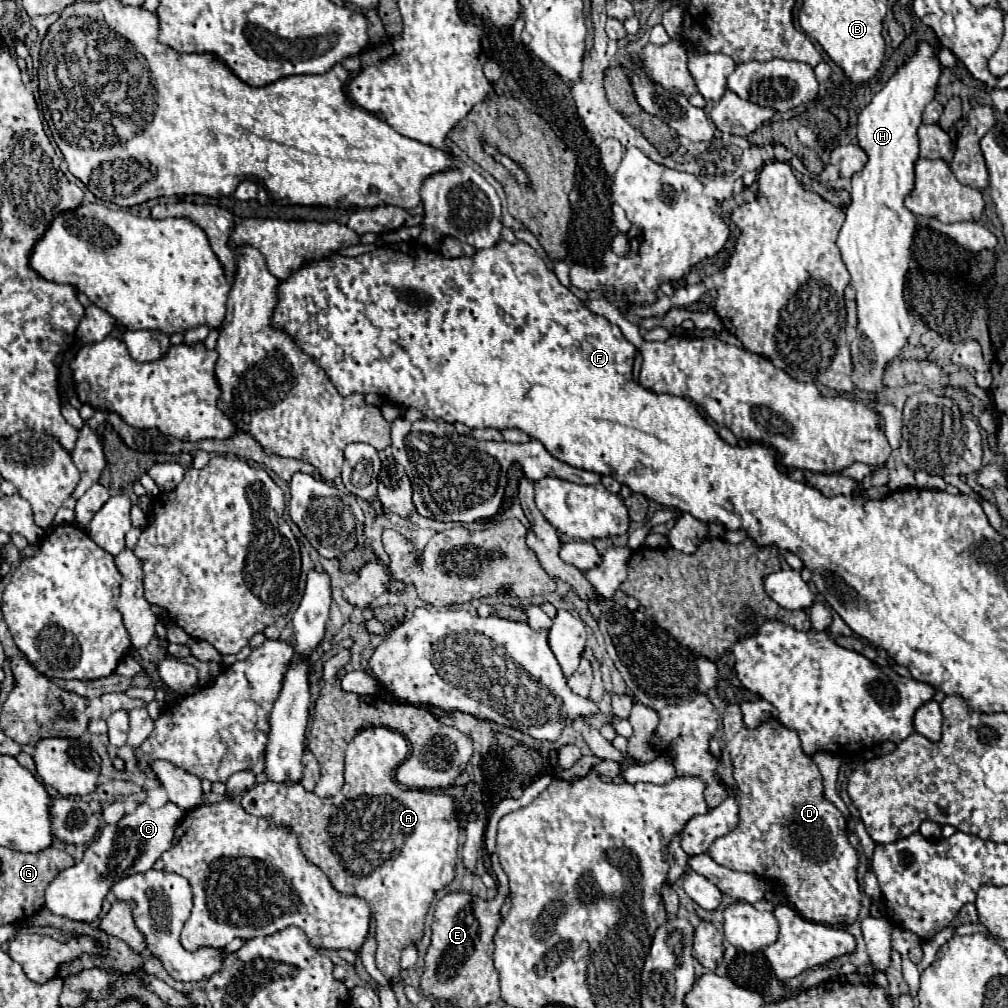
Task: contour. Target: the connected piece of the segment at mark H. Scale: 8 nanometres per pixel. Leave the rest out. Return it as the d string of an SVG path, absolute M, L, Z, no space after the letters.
M919 41L913 55L897 67L893 77L859 113L857 145L867 153L867 163L851 177L851 205L845 211L847 217L839 231L837 247L851 273L851 285L857 291L859 339L851 341L851 379L859 391L875 397L881 397L885 389L881 379L887 365L899 357L911 335L911 317L903 299L903 287L909 271L915 215L903 205L903 199L913 191L913 167L919 159L917 129L925 105L935 97L939 77L939 47Z

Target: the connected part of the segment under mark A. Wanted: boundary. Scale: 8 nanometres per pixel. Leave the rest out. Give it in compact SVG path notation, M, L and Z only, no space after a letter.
M367 727L359 731L345 749L345 785L335 797L317 797L299 783L285 785L269 781L249 789L241 797L241 805L247 813L267 817L271 823L293 831L307 861L317 865L339 893L361 897L369 905L375 921L377 969L389 983L399 981L401 951L421 941L425 917L437 891L453 881L459 847L459 821L455 819L453 799L443 793L405 789L395 781L395 767L403 763L407 755L409 745L403 735L387 727Z

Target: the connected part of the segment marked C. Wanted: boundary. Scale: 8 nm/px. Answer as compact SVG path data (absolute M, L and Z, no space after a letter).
M141 803L135 813L125 815L115 825L105 825L99 837L87 847L83 859L61 871L45 889L45 907L53 915L61 915L81 923L93 923L101 915L101 903L111 887L129 875L149 871L153 863L173 843L177 823L181 823L183 811L175 803L165 803L161 809L151 809Z

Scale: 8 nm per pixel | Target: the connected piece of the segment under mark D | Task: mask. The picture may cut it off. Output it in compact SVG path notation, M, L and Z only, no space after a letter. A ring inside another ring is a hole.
M727 705L725 715L723 715L723 725L725 725L725 747L729 749L731 761L733 761L733 777L737 781L737 793L735 793L735 801L739 805L739 825L731 831L731 835L725 835L721 839L717 839L711 847L709 847L709 857L713 861L717 861L723 867L729 867L733 871L745 871L745 873L753 873L759 877L767 877L767 879L777 879L783 883L783 893L787 897L787 901L793 905L793 909L807 921L815 921L815 923L823 923L823 925L851 925L861 909L861 891L859 891L859 883L857 883L857 851L853 849L853 845L847 839L847 825L845 825L845 817L843 813L825 799L823 795L823 777L819 773L819 767L815 765L815 761L805 755L801 751L801 743L795 731L787 729L785 725L781 725L777 719L767 719L761 725L757 725L755 729L747 729L743 723L743 715L739 705ZM759 771L765 771L765 779L759 777Z

